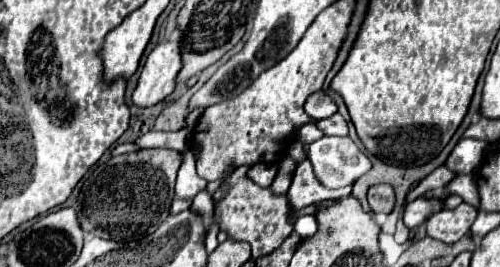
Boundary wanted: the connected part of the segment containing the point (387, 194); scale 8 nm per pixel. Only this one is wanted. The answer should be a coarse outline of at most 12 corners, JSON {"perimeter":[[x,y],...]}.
{"perimeter":[[373,185],[367,191],[375,213],[389,213],[395,205],[391,185]]}

